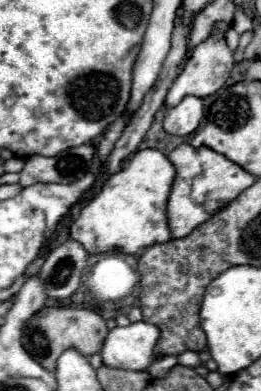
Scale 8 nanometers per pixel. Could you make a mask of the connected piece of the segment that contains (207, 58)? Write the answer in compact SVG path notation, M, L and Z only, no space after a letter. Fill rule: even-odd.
M217 22L215 28L211 28L211 36L193 48L193 52L187 58L181 74L175 78L173 86L169 88L169 94L165 98L165 106L177 106L183 100L183 96L187 96L187 94L193 94L193 96L199 96L199 98L211 96L227 82L231 68L235 64L233 52L229 50L229 46L225 42L225 36L227 36L229 30L231 30L231 24Z

